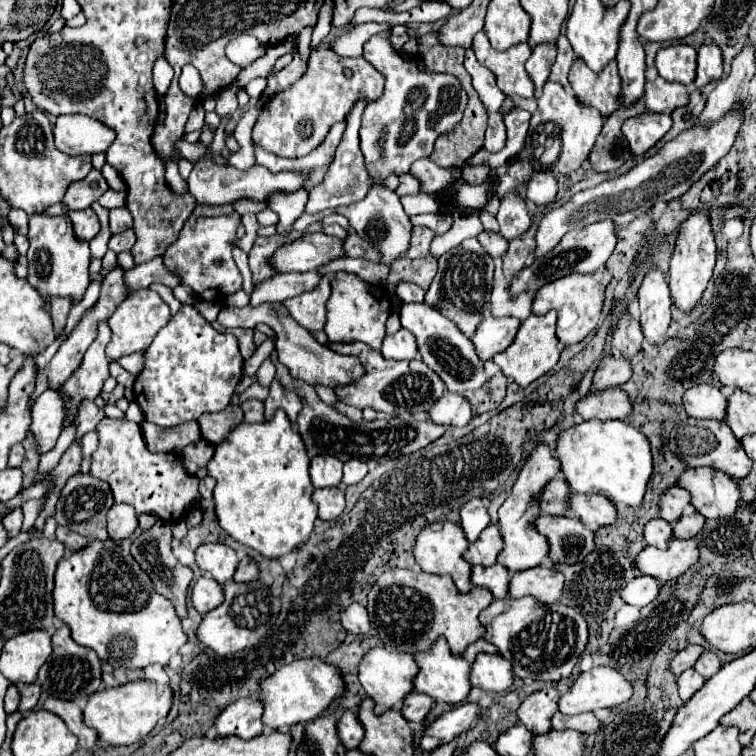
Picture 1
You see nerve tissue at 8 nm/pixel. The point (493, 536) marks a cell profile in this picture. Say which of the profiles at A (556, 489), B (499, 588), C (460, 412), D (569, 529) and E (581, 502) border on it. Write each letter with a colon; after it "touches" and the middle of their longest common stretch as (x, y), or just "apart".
A: apart
B: touches (483, 565)
C: apart
D: apart
E: apart

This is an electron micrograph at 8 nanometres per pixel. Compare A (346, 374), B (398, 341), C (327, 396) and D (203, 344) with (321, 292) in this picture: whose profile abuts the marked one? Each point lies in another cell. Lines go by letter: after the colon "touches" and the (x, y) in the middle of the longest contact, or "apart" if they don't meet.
A: touches (293, 318)
B: apart
C: apart
D: apart

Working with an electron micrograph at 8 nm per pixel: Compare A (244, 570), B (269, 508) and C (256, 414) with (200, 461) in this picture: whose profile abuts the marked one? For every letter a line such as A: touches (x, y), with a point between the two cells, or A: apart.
A: apart
B: touches (211, 456)
C: apart

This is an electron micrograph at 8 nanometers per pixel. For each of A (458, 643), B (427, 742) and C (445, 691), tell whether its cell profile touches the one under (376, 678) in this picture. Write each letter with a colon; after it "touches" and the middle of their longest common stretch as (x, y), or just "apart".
A: touches (399, 650)
B: apart
C: touches (415, 672)

